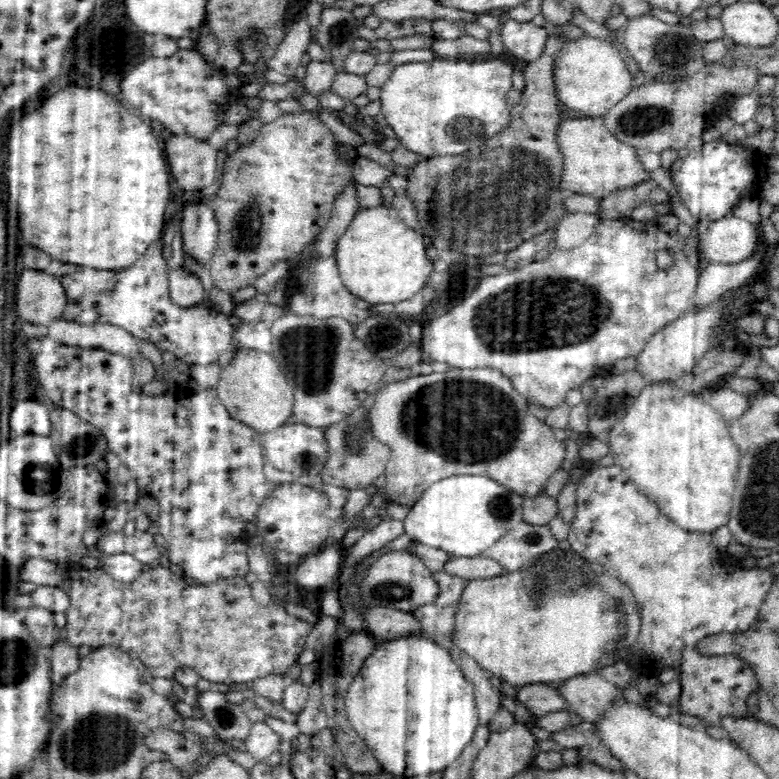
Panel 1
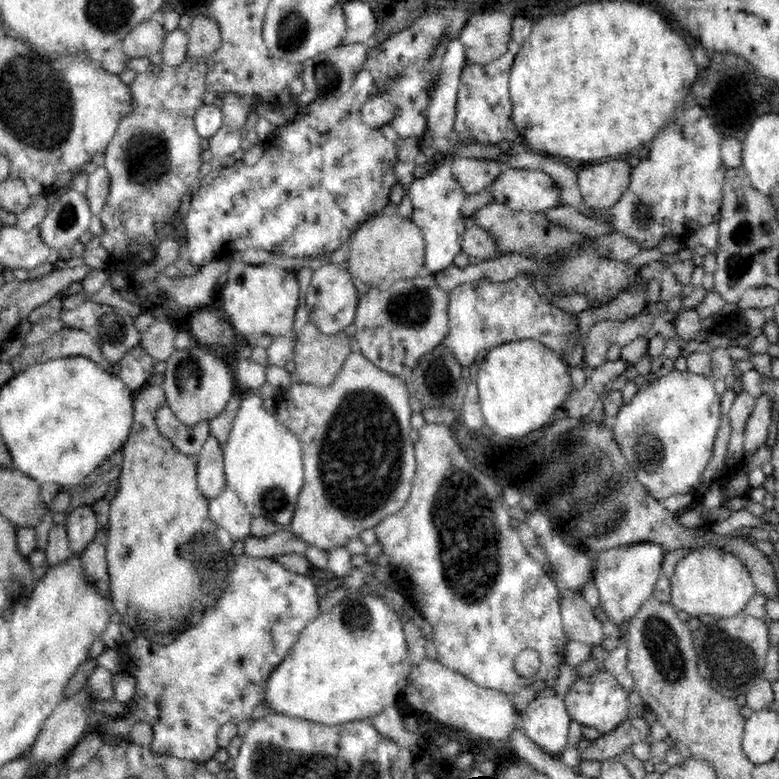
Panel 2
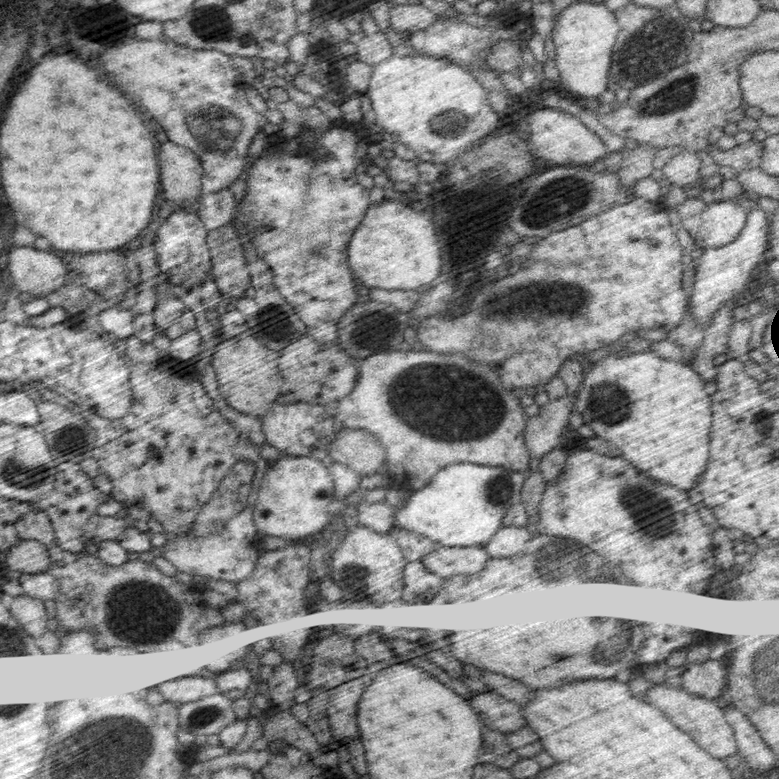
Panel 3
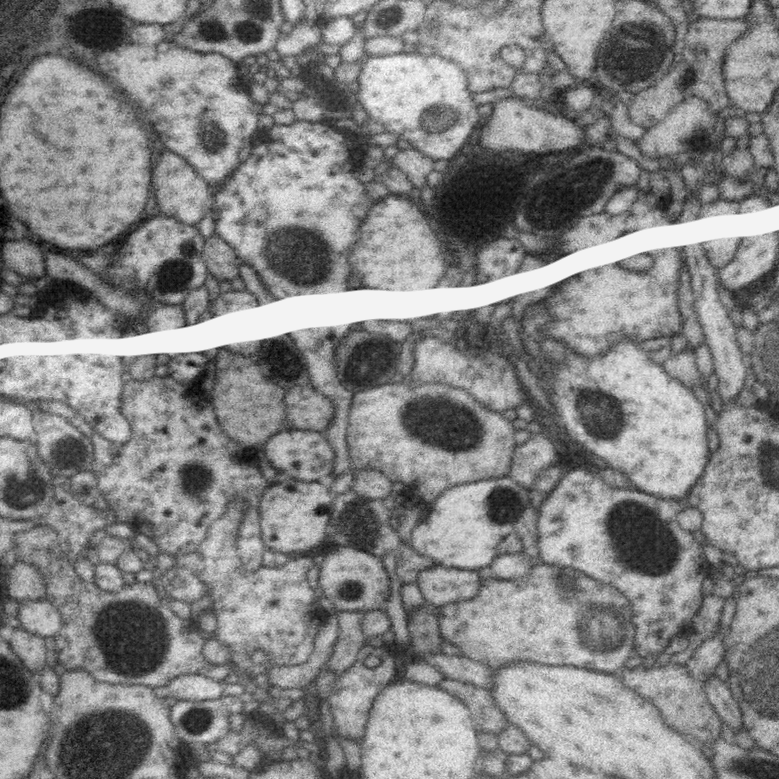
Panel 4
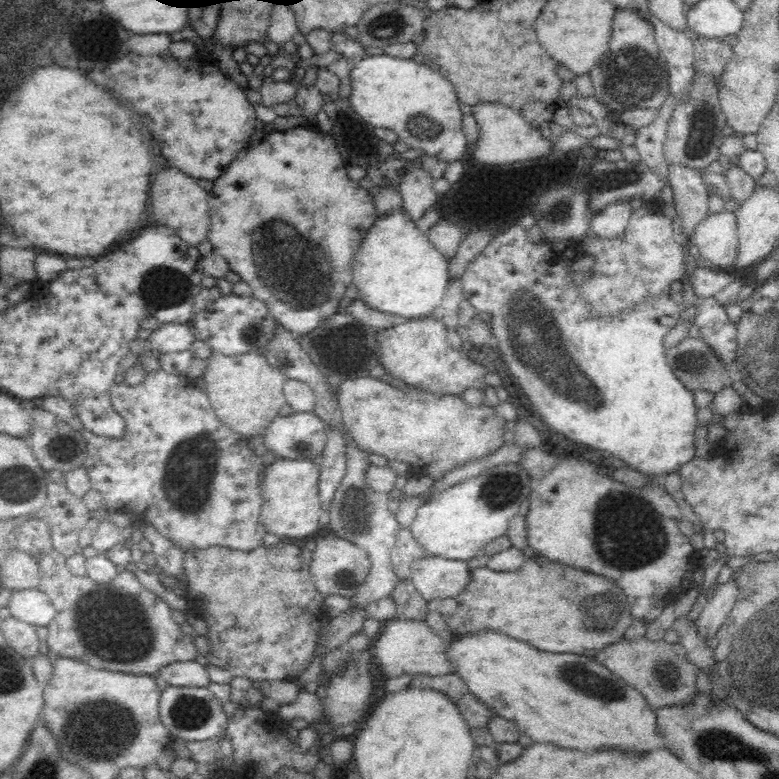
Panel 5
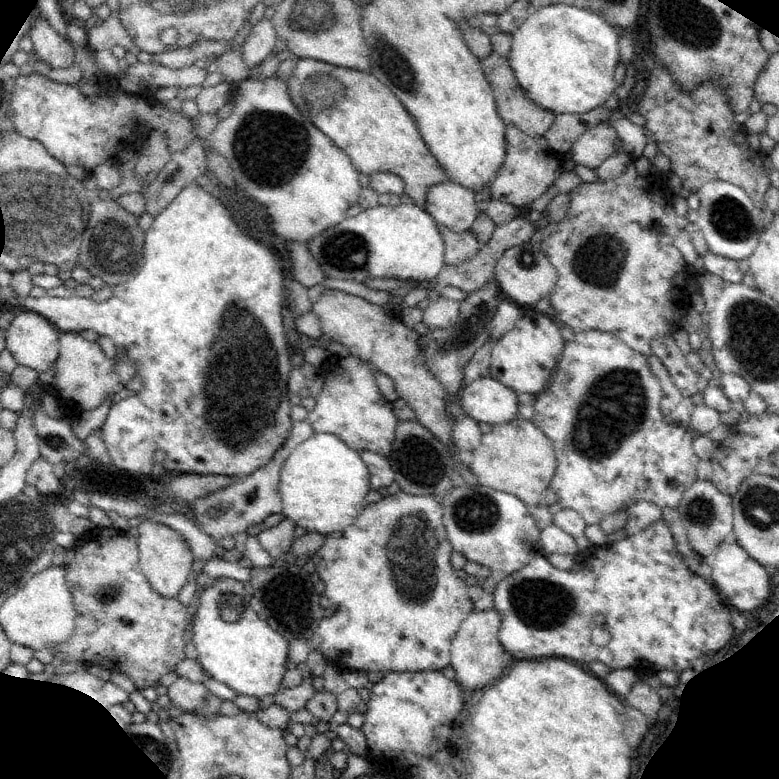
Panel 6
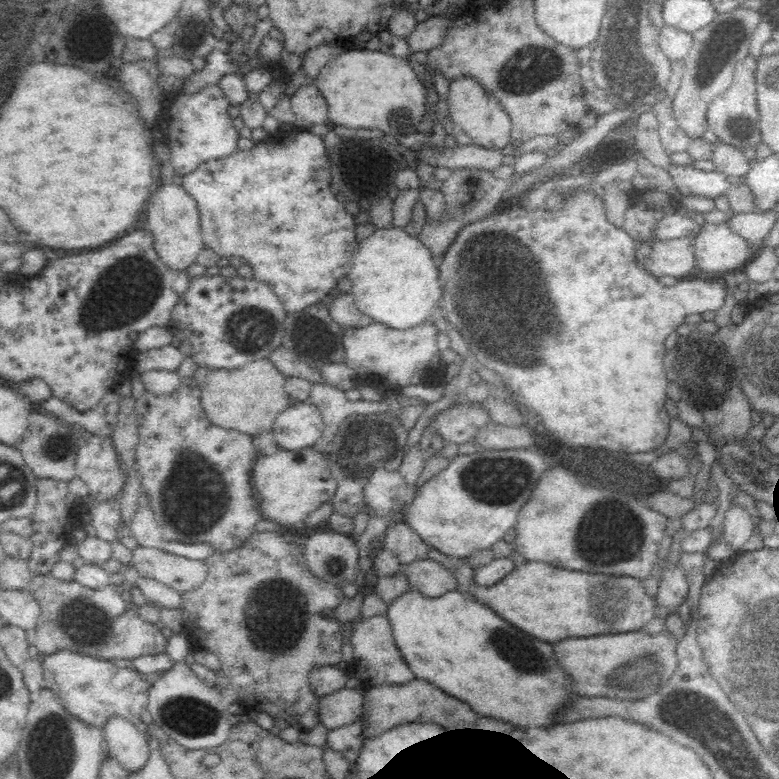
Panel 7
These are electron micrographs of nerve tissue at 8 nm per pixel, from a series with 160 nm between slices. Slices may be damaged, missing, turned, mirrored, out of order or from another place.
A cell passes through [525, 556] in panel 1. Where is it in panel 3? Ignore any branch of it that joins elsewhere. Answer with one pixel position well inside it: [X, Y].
[507, 542]

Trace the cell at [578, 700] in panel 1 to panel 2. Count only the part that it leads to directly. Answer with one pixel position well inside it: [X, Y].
[93, 556]

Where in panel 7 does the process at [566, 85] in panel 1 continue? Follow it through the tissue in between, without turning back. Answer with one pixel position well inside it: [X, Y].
[570, 8]

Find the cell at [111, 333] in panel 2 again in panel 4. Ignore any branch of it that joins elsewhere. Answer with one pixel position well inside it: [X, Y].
[351, 638]

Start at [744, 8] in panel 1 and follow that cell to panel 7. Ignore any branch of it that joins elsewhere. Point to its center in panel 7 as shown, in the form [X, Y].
[687, 13]

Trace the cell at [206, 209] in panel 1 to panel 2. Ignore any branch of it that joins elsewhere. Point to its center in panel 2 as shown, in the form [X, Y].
[525, 190]

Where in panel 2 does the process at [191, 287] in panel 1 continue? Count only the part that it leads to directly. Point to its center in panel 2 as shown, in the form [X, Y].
[474, 175]

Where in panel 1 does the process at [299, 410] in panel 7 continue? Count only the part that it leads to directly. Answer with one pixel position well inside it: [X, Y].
[296, 448]

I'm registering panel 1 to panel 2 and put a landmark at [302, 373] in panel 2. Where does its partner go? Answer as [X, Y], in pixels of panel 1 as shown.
[372, 477]

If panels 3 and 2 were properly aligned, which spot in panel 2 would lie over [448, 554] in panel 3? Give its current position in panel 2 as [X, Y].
[214, 451]

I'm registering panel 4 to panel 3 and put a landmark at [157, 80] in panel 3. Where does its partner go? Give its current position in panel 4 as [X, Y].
[156, 84]

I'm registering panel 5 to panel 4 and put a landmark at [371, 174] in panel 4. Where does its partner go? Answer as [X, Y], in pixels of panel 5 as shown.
[373, 184]

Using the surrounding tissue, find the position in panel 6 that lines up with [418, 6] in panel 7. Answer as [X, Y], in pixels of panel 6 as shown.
[164, 701]

